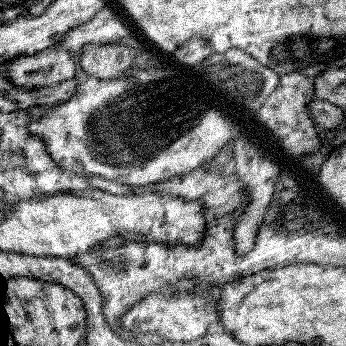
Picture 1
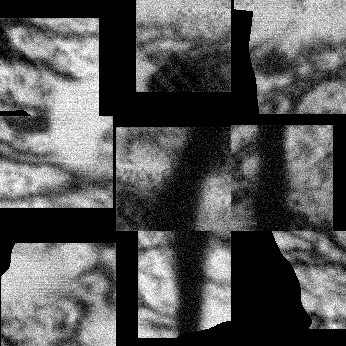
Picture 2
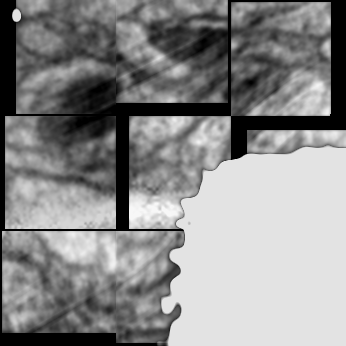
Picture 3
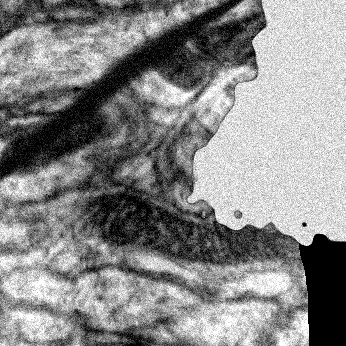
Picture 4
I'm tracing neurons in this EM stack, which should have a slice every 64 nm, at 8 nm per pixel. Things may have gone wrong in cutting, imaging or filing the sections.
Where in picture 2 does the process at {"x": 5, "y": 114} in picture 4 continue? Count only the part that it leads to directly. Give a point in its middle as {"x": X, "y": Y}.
{"x": 328, "y": 62}

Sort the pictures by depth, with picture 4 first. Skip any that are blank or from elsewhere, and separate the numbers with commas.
4, 2, 1, 3

